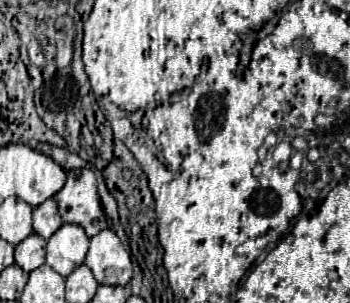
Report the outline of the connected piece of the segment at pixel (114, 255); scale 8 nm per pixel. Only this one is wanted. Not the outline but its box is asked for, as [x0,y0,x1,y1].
[84,228,132,286]

